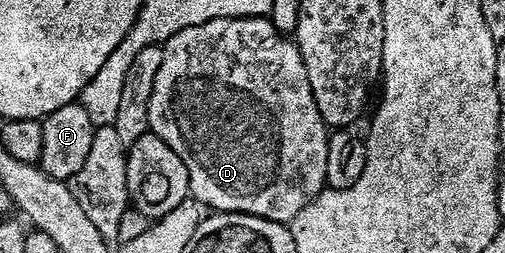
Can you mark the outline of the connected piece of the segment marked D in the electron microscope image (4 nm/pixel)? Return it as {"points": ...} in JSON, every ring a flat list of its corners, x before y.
{"points":[[251,16,248,20,213,20,204,26,192,26,166,41,162,48,163,61,156,74,150,102,150,129,184,162,190,175,190,191,193,199,215,213,243,212,245,216,259,216,277,224,289,225,298,217,300,210,309,208,311,202,327,191,328,146,331,133,316,106,312,86,308,82,308,70,304,66,302,51,293,39,278,32,270,18]]}

